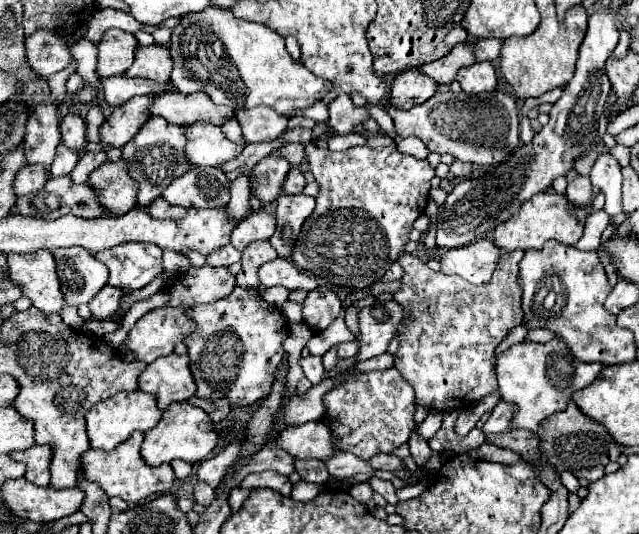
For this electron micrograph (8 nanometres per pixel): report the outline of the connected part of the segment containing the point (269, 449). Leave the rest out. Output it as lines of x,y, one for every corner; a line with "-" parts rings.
279,434
258,452
252,458
246,460
246,464
240,466
240,470
236,472
234,478
226,480
226,486
234,488
238,486
250,472
264,472
264,470
274,470
280,472
284,476
290,476
294,472
294,458
290,454
286,454
284,450
277,447

